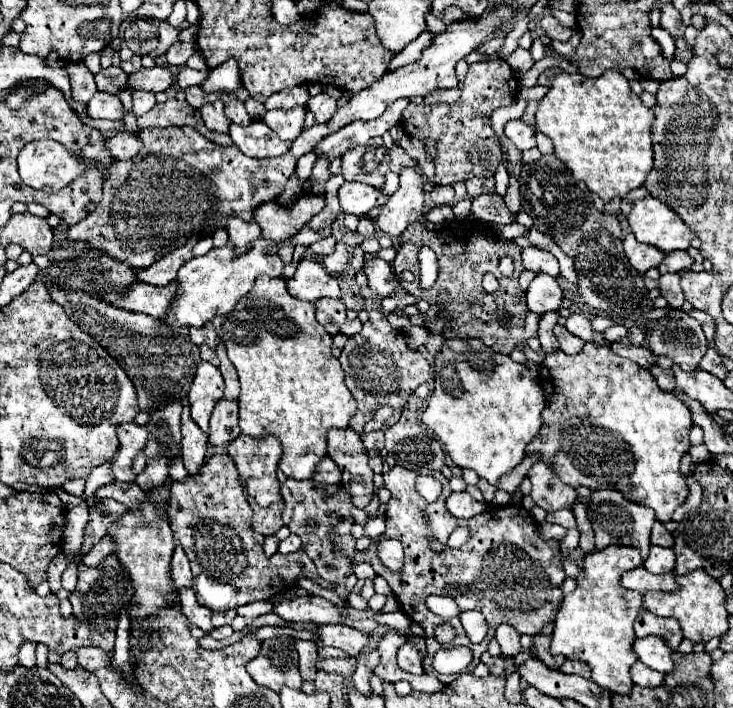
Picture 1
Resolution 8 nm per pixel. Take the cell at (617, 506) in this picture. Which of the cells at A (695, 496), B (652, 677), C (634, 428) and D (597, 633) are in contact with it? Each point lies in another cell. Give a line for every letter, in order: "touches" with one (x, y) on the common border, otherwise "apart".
A: apart
B: apart
C: touches (628, 500)
D: touches (624, 545)

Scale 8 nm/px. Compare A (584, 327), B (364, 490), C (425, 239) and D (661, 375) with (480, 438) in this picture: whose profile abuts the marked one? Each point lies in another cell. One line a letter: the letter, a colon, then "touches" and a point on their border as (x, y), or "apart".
A: apart
B: apart
C: touches (482, 343)
D: apart

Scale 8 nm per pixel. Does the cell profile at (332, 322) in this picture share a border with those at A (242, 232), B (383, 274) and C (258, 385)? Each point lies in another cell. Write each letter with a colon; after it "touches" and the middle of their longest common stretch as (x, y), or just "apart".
A: apart
B: apart
C: touches (320, 323)

